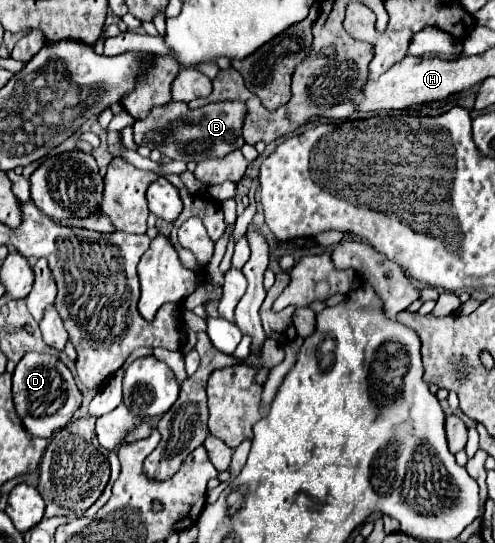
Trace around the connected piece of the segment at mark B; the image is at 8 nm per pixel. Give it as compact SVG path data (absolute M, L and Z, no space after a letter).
M170 102L166 106L154 108L148 118L136 120L134 140L136 144L144 144L150 150L158 148L170 160L182 162L202 162L208 158L224 158L232 150L240 150L246 142L242 136L246 116L244 102L216 102L206 104L198 110L190 110L184 102Z

